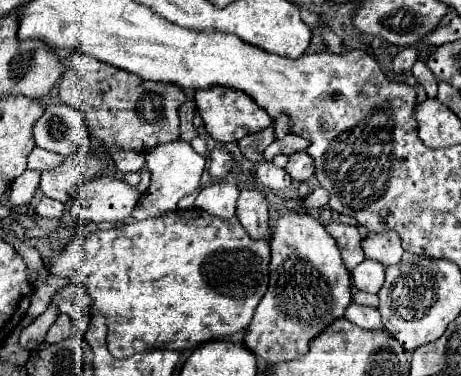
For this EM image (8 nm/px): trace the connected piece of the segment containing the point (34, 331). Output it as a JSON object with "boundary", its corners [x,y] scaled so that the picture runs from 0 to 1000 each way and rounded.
{"boundary":[[[108,809],[104,824],[100,824],[91,840],[78,846],[78,856],[69,856],[61,872],[48,878],[48,888],[43,888],[43,920],[56,926],[56,931],[74,931],[87,910],[95,910],[100,883],[104,883],[108,867],[121,856],[126,835],[130,835],[130,830],[121,824],[121,814]]]}

